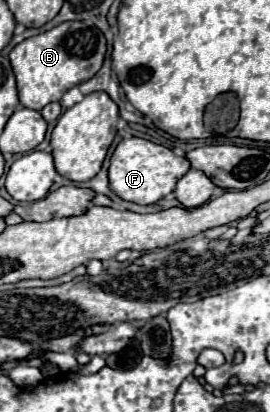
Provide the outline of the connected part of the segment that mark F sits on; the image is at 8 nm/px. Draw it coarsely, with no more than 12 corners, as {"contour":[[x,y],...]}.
{"contour":[[140,137],[122,139],[110,189],[150,205],[174,191],[186,157]]}

